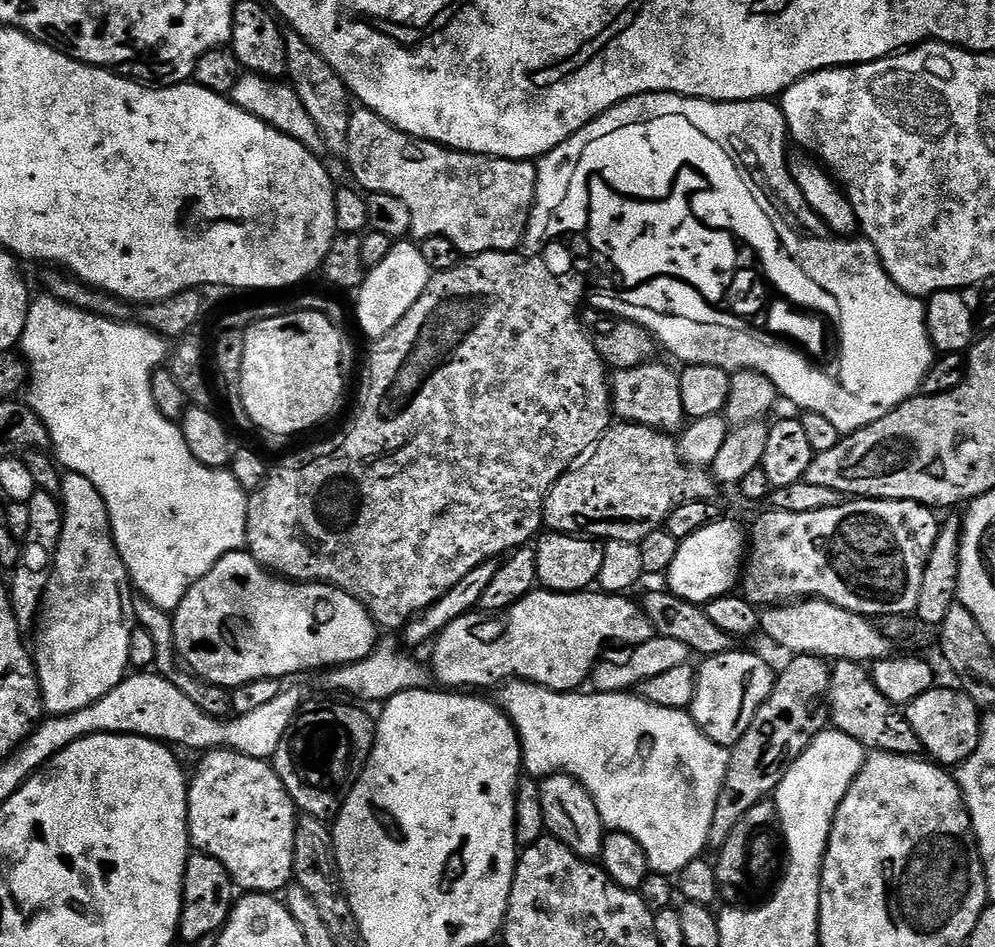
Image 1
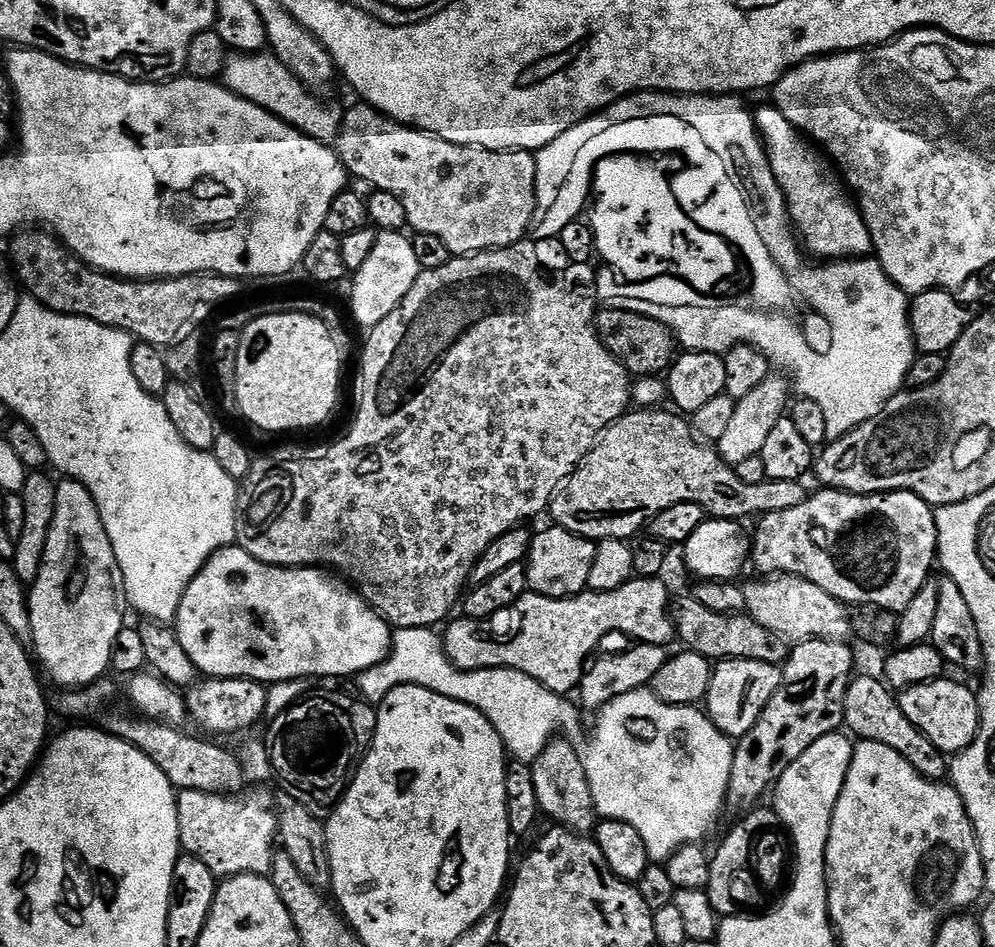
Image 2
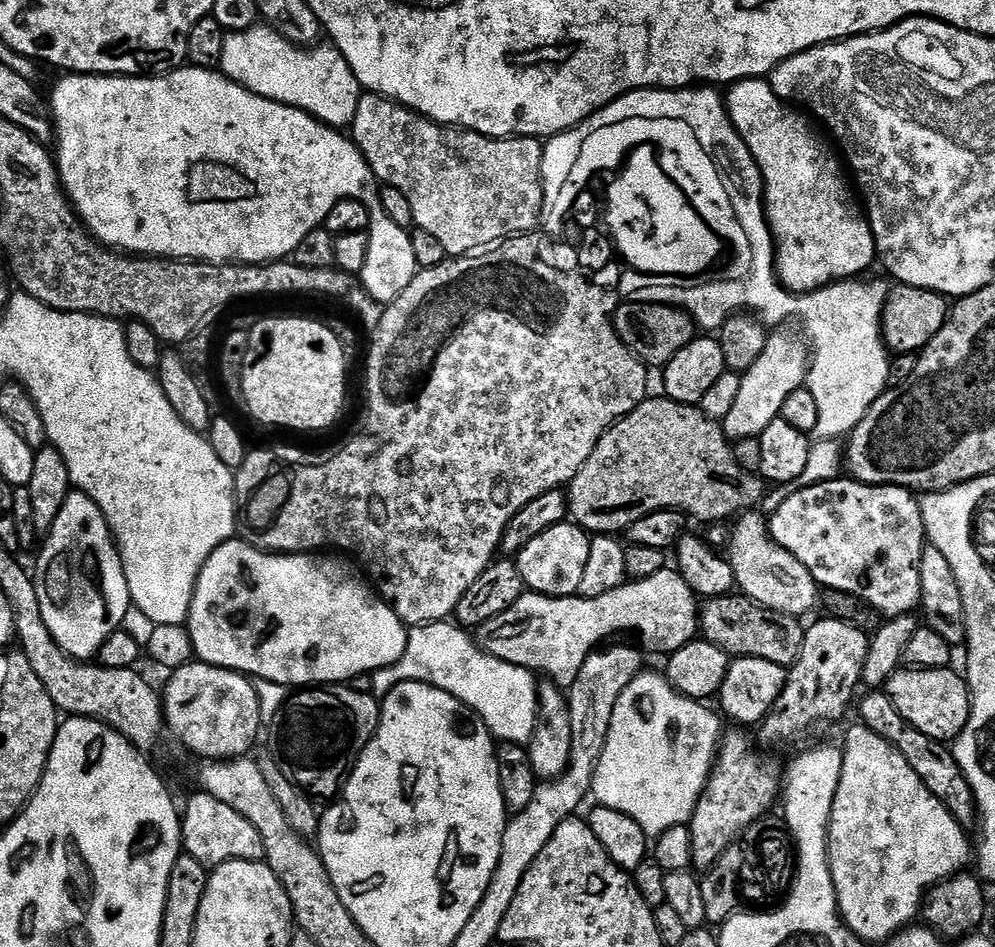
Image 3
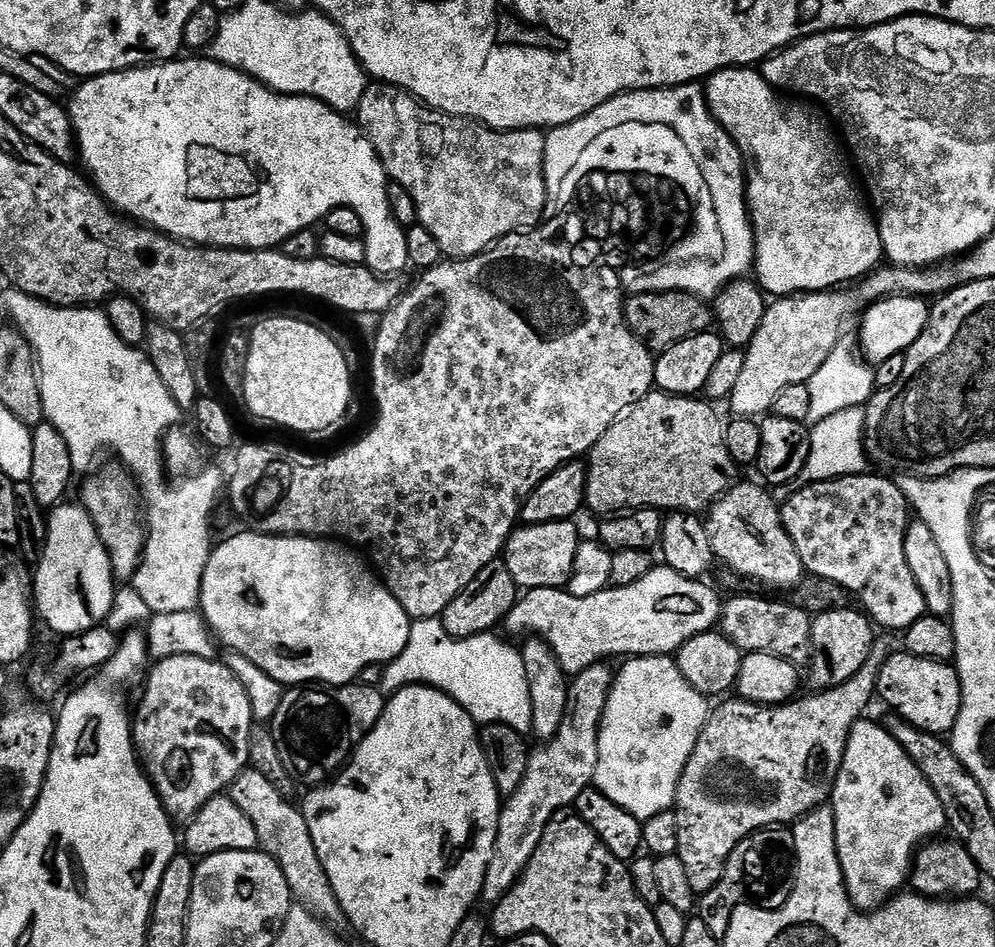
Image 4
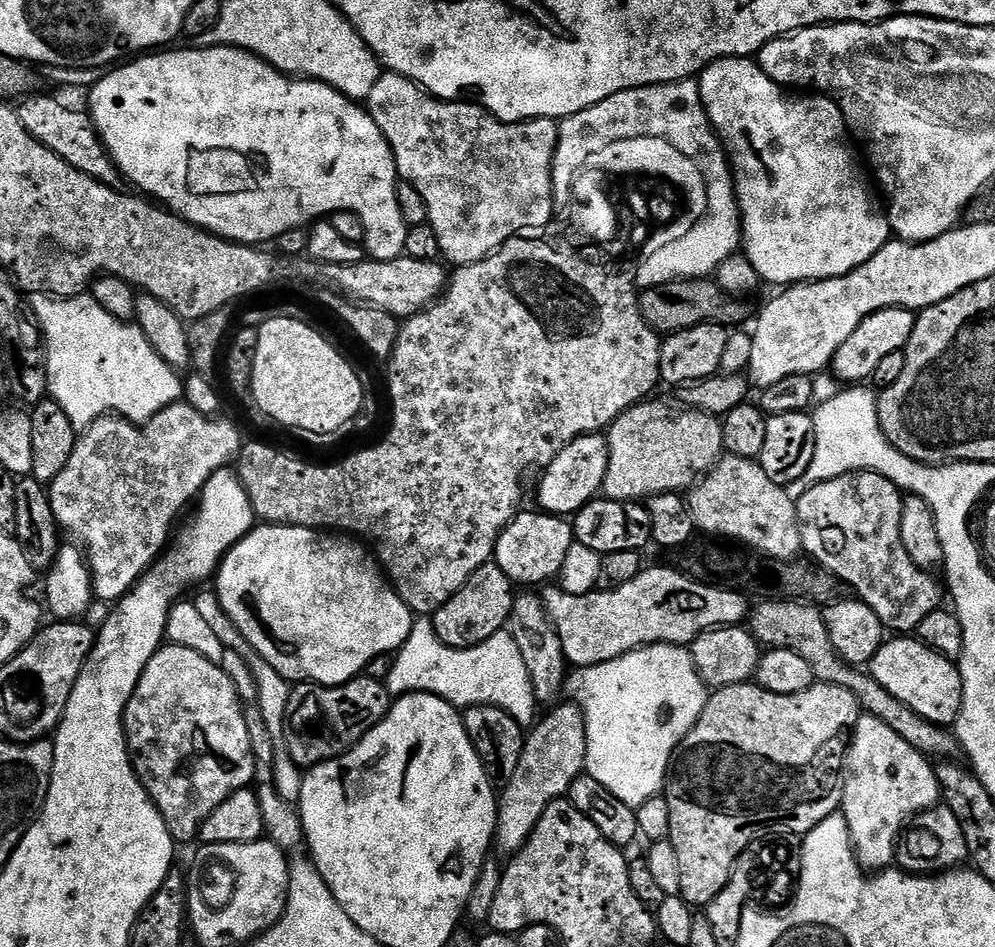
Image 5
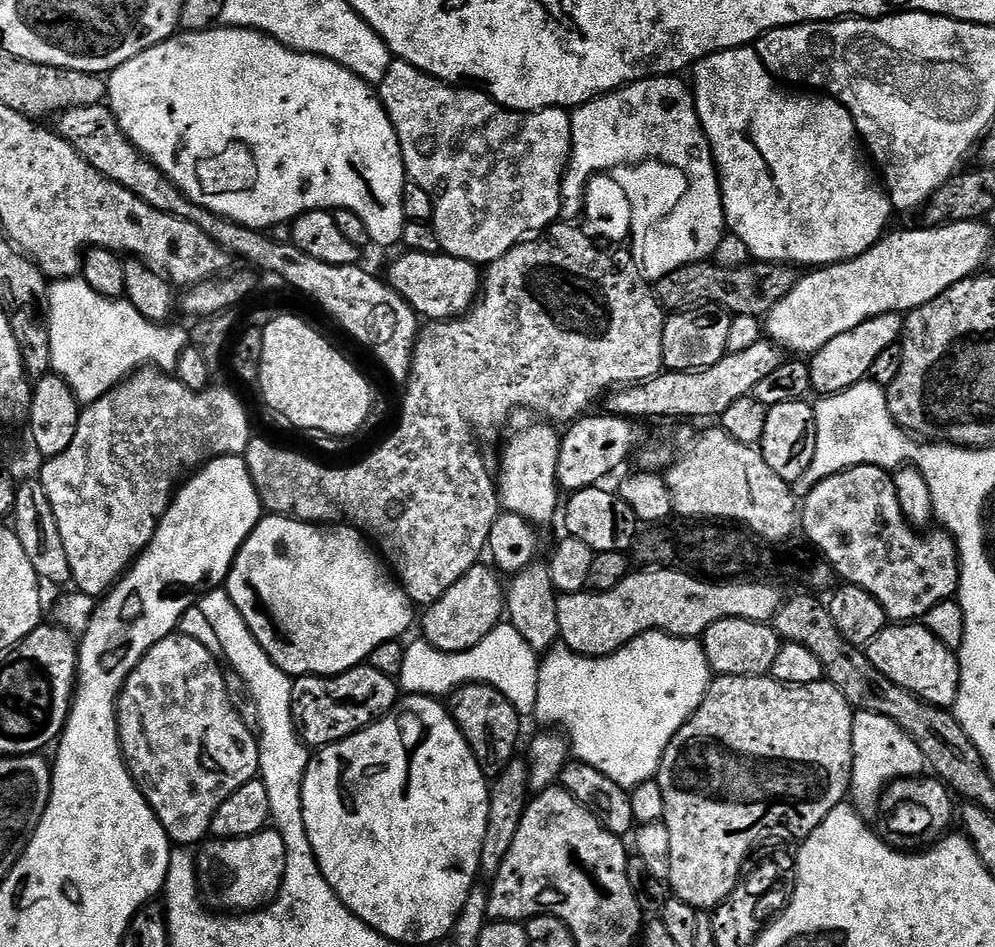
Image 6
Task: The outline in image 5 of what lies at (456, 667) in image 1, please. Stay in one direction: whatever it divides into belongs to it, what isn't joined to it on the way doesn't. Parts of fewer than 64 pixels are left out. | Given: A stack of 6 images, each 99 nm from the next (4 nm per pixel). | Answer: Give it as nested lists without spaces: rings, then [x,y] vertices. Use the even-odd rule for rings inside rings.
[[[645,567],[626,586],[618,586],[613,592],[597,590],[585,596],[566,594],[559,586],[545,587],[542,599],[558,638],[562,638],[562,650],[569,665],[589,668],[645,644],[688,646],[709,628],[736,626],[743,616],[745,619],[749,615],[750,604],[731,592],[728,589],[731,587],[713,586],[680,572]]]

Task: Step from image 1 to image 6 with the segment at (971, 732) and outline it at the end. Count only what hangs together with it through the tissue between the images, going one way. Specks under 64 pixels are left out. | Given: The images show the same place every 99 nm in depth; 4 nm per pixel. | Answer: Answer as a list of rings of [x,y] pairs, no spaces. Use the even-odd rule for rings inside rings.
[[[892,622],[866,645],[870,662],[890,682],[910,690],[920,700],[939,708],[951,709],[960,689],[960,661],[951,648],[942,646],[934,634],[920,622]]]

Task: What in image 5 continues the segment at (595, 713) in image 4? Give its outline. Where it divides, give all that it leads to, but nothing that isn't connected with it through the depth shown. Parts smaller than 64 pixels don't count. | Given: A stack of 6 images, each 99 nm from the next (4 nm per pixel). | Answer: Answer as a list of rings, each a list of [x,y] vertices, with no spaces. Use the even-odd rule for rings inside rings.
[[[560,702],[551,710],[535,721],[534,727],[527,733],[522,758],[518,758],[518,770],[514,770],[514,778],[510,778],[508,784],[503,785],[498,796],[498,811],[496,813],[496,835],[494,837],[495,851],[500,851],[504,858],[511,858],[530,838],[534,826],[538,826],[538,818],[546,810],[548,804],[555,800],[563,800],[568,795],[570,786],[578,777],[586,772],[586,722],[584,711],[575,702]]]

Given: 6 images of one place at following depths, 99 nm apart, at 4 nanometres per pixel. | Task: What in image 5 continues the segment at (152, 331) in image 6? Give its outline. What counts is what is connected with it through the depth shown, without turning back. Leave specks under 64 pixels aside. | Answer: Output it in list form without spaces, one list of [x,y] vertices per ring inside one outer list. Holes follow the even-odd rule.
[[[81,294],[72,299],[57,299],[55,296],[33,295],[30,300],[32,313],[46,345],[48,361],[48,390],[51,399],[70,418],[78,430],[89,428],[103,416],[117,415],[132,424],[143,426],[153,420],[163,408],[177,403],[184,395],[182,376],[160,357],[158,350],[150,346],[146,334],[135,323],[114,318],[90,294]]]

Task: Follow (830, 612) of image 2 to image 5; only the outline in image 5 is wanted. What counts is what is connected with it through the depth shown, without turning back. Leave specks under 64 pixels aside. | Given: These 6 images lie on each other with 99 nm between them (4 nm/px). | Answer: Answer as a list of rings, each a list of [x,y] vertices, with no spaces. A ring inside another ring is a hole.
[[[725,455],[708,473],[687,493],[688,512],[701,533],[709,532],[709,537],[729,536],[732,540],[741,540],[749,544],[756,552],[761,552],[772,562],[787,562],[801,555],[800,531],[796,517],[796,501],[788,494],[783,484],[770,482],[766,478],[766,470],[755,460]]]

